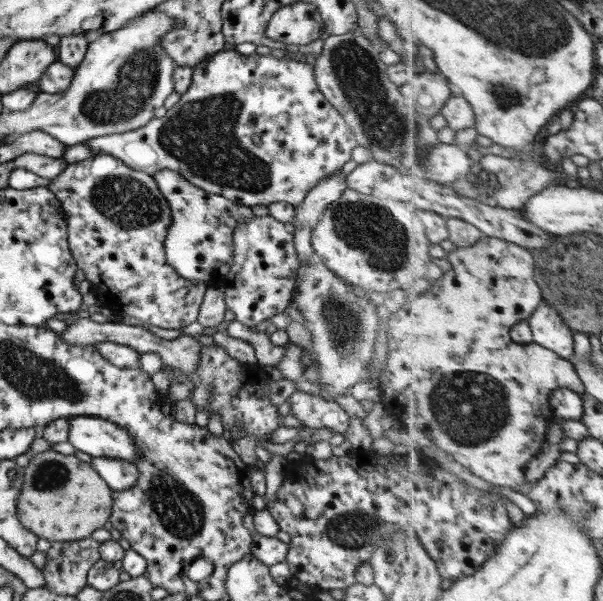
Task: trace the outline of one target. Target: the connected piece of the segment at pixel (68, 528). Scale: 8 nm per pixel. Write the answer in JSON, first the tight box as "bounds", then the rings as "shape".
{"bounds":[16,450,113,542],"shape":[[[53,450],[38,453],[25,467],[24,483],[16,501],[16,514],[25,529],[48,542],[70,542],[91,538],[97,529],[109,527],[112,513],[113,489],[100,478],[90,464],[80,461],[75,455],[61,455]]]}

